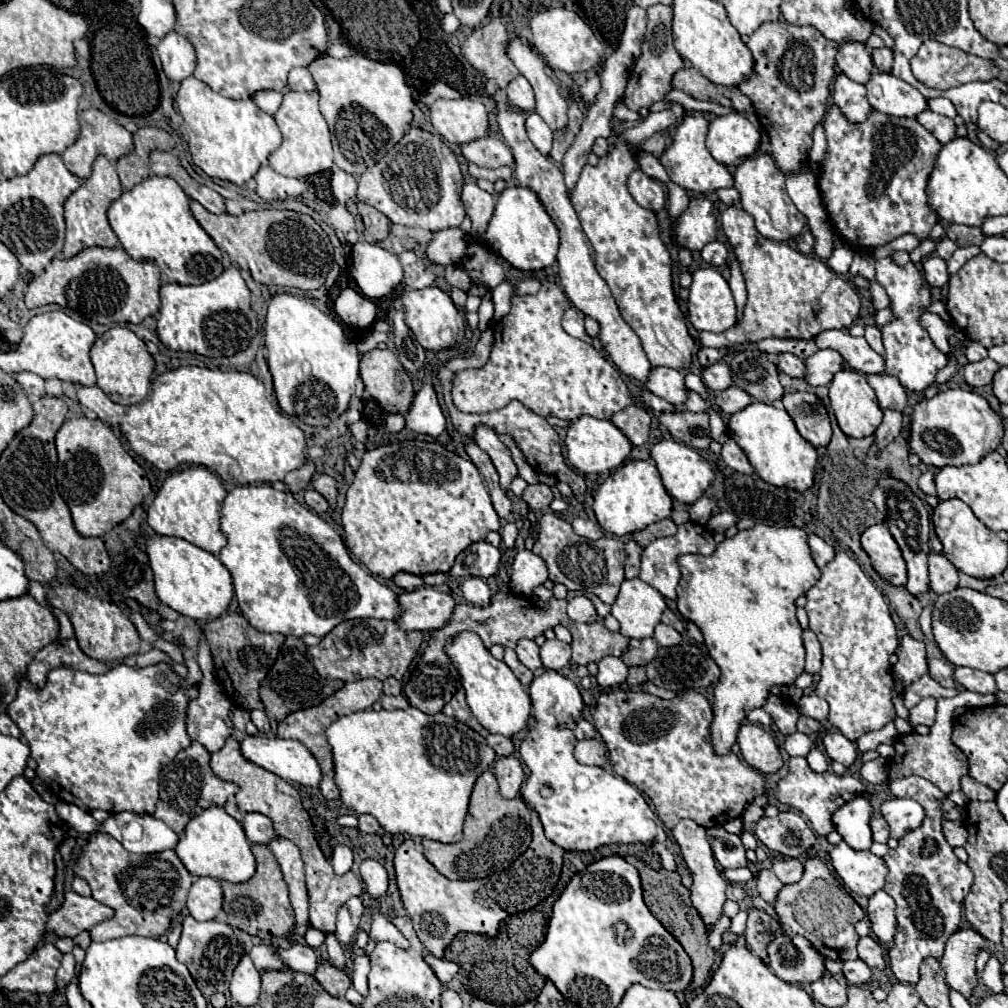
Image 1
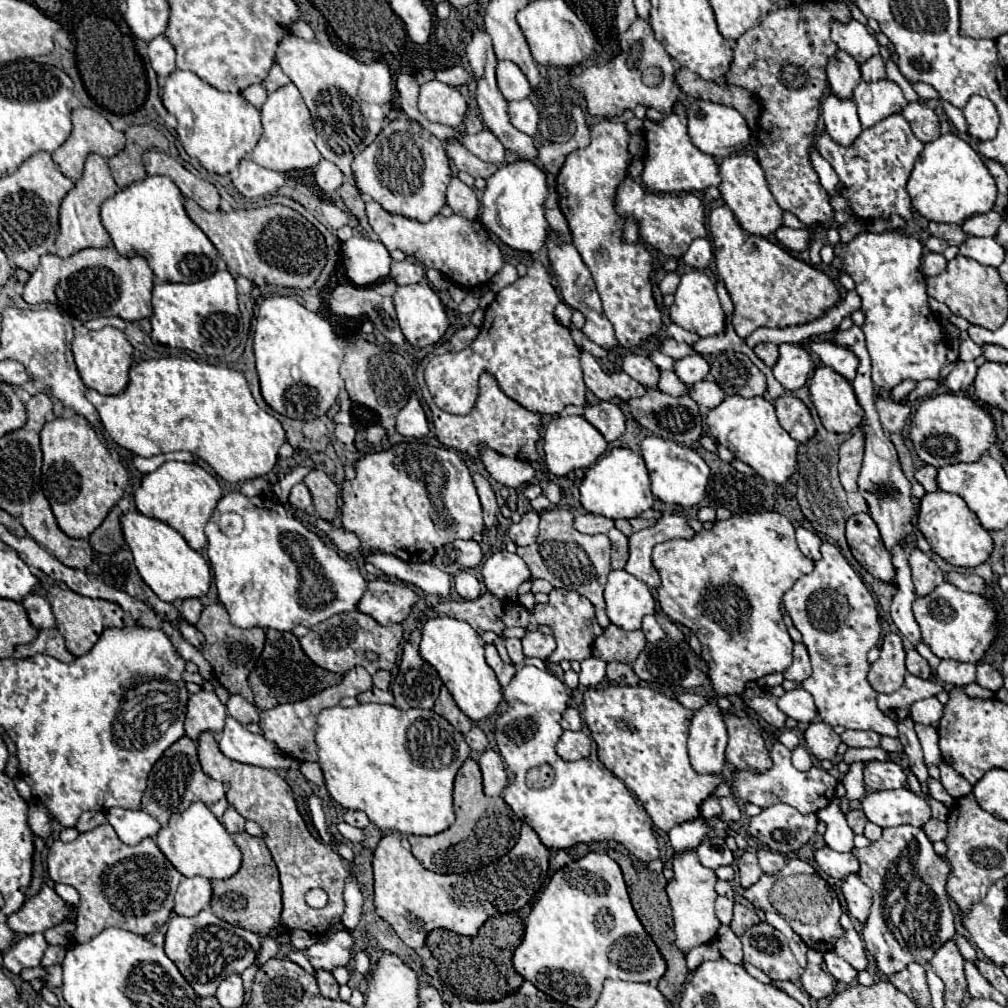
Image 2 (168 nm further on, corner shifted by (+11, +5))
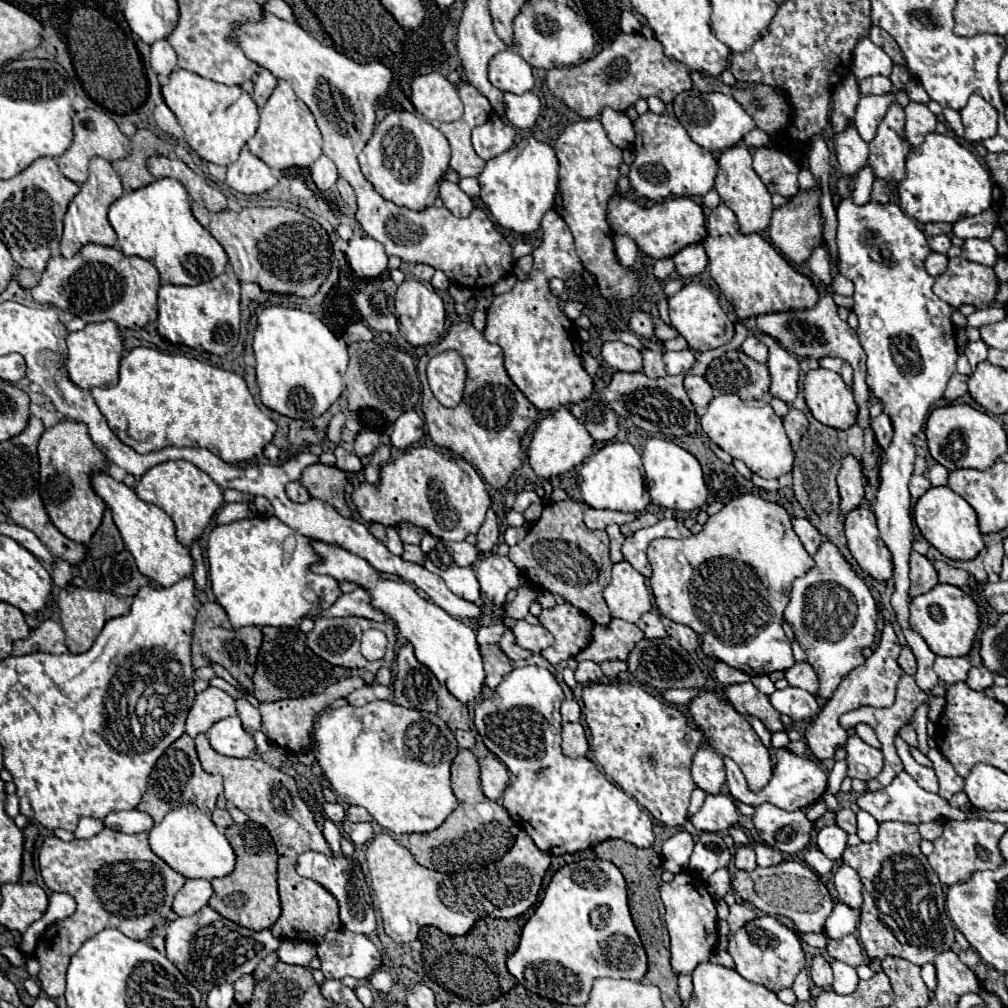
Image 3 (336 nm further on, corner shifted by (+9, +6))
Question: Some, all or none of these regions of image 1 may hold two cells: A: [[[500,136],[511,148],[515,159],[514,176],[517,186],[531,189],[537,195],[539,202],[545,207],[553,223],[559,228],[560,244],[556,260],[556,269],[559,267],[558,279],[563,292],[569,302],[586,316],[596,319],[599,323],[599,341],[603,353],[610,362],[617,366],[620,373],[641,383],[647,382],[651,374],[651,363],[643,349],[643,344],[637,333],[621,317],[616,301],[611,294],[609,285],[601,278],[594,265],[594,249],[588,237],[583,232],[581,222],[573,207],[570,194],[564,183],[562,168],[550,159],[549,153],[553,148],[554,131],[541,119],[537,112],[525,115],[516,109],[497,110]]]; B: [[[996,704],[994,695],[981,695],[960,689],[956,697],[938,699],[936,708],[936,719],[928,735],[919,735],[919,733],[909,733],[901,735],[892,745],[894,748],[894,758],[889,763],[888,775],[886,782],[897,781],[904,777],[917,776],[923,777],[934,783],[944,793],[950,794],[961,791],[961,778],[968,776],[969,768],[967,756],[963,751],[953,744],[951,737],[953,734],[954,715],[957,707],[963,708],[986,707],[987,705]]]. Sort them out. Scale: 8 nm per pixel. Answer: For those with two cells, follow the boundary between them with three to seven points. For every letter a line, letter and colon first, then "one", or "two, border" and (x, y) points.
A: two, border (526, 115), (524, 127), (530, 142), (547, 156)
B: one

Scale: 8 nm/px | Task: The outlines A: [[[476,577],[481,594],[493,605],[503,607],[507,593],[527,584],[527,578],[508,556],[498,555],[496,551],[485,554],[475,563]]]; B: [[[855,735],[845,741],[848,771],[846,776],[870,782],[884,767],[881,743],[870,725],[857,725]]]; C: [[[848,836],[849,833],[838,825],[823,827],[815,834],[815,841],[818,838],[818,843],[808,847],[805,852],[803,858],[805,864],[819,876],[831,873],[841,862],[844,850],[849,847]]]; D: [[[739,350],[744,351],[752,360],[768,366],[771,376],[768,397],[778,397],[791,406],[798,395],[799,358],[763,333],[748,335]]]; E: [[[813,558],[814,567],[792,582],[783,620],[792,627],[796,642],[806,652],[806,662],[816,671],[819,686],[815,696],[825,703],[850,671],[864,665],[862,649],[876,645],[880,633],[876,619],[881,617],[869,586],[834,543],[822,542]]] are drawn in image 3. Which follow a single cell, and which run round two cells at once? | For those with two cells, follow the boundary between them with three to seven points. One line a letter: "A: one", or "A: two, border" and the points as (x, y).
A: one
B: two, border (855, 734), (867, 744), (880, 750)
C: two, border (814, 846), (826, 856), (838, 862)
D: two, border (755, 334), (768, 349), (765, 363)
E: one

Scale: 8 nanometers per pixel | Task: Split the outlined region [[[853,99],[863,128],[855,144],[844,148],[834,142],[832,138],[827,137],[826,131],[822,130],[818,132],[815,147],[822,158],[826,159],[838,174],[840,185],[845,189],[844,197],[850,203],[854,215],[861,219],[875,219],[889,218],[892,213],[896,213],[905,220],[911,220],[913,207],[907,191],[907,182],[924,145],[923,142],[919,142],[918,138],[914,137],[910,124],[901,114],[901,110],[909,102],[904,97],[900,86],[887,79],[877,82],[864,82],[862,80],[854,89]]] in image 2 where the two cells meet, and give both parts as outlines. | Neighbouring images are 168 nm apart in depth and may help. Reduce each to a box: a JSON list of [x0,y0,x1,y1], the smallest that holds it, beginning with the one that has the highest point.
[[853,79,909,128],[815,113,923,220]]

